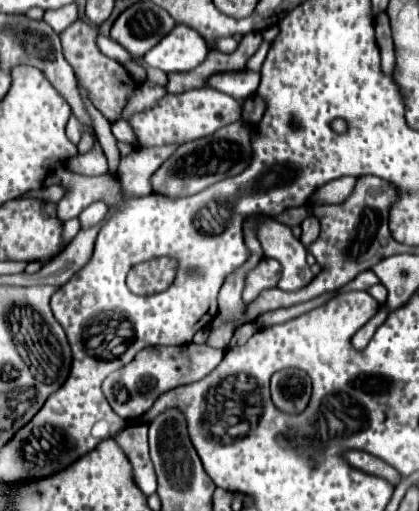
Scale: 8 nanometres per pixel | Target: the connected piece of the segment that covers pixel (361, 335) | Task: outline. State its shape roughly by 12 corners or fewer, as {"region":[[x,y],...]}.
{"region":[[387,306],[353,336],[353,347],[364,349],[378,327],[385,322]]}

